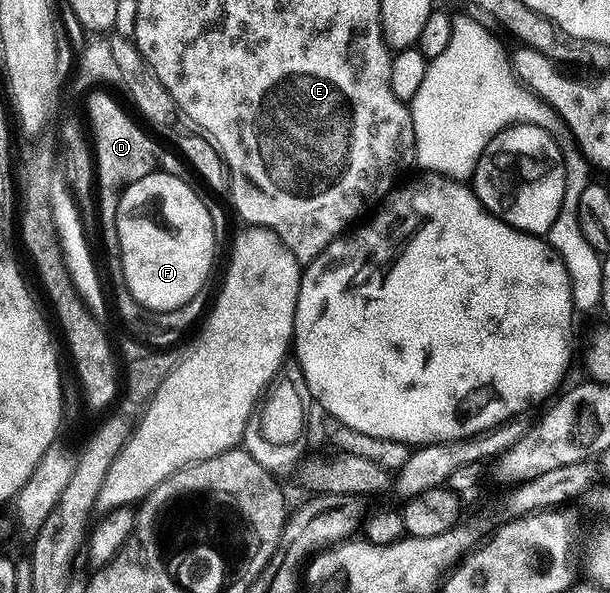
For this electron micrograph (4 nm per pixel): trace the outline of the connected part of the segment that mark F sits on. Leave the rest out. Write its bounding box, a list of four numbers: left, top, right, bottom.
[117,179,217,311]

